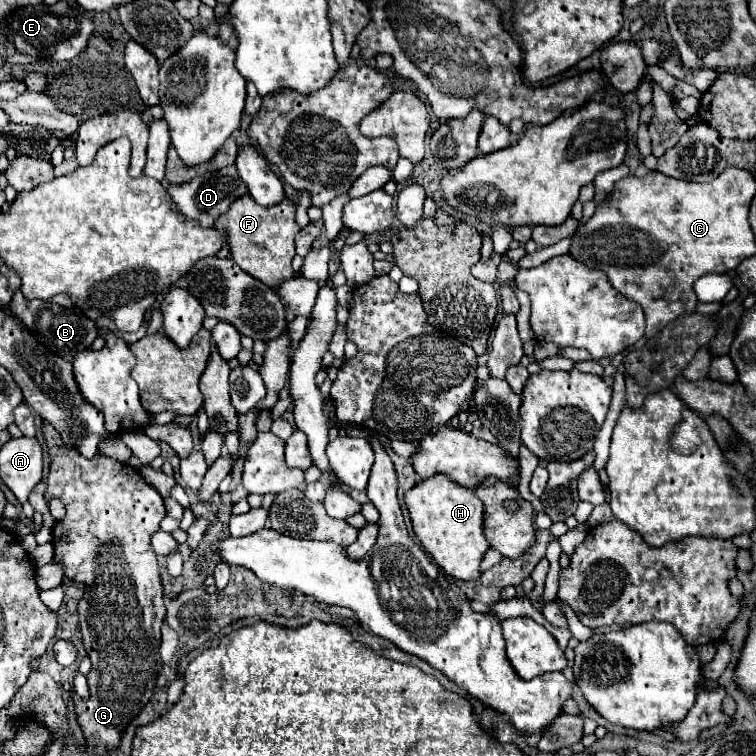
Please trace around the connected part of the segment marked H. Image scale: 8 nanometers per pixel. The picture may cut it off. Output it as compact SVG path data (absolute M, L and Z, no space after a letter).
M433 475L405 493L405 505L417 539L435 563L455 579L475 581L481 575L479 565L489 543L483 535L483 503L473 491L457 487L447 475Z

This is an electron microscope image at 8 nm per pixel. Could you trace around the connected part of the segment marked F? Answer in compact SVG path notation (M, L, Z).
M245 195L233 203L231 211L217 219L217 229L227 235L231 259L267 287L277 289L283 281L295 275L291 267L295 257L293 241L301 227L295 221L295 203L291 199L285 199L285 203L273 207L261 207L251 195Z

